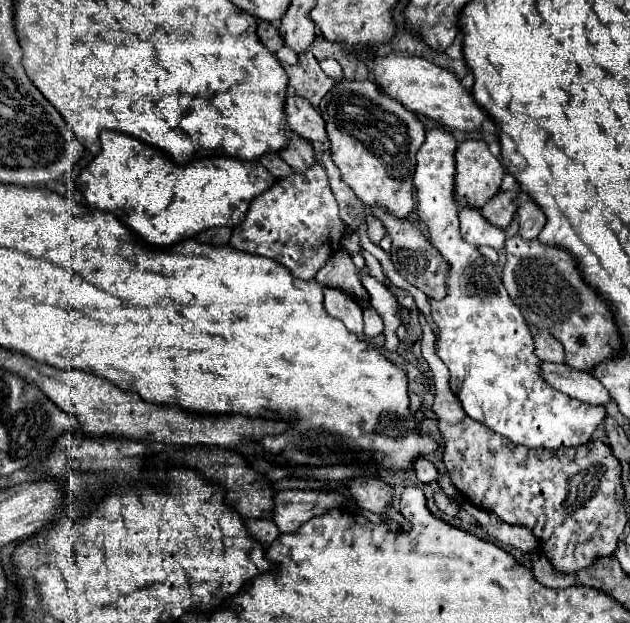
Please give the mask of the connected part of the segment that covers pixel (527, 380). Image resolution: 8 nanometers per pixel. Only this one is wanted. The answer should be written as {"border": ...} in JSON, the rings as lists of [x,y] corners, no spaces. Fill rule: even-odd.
{"border":[[[441,128],[427,130],[427,140],[417,152],[417,170],[413,184],[417,188],[417,212],[421,220],[429,226],[431,244],[449,260],[451,264],[451,276],[449,276],[449,292],[445,300],[433,302],[431,310],[433,318],[439,328],[437,338],[437,356],[447,364],[451,372],[451,388],[453,394],[461,400],[463,410],[473,420],[489,426],[491,430],[503,434],[505,438],[513,440],[515,444],[523,444],[527,448],[543,446],[543,448],[569,448],[579,446],[587,440],[591,440],[593,430],[603,422],[605,408],[603,406],[591,406],[581,404],[579,400],[573,400],[549,384],[541,380],[539,374],[539,360],[533,354],[533,338],[527,328],[525,318],[521,316],[517,304],[509,300],[509,294],[505,292],[505,286],[501,284],[501,278],[495,272],[495,266],[489,260],[481,258],[481,252],[473,244],[465,244],[459,234],[459,218],[457,218],[457,202],[453,198],[453,148],[457,148],[455,138],[451,132]]]}

